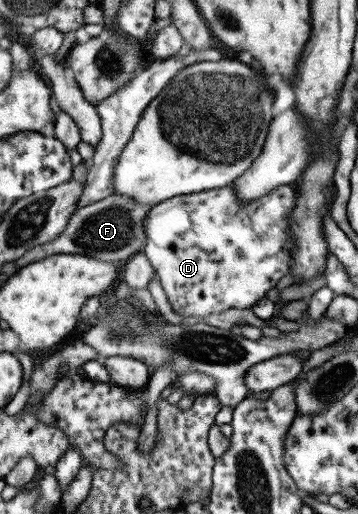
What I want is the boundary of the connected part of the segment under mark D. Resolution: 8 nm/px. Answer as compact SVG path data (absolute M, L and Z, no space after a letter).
M233 182L228 185L221 186L216 189L202 190L196 193L189 193L171 197L169 200L161 201L153 205L149 209L149 213L144 219L144 247L141 252L148 258L150 265L153 266L153 271L160 282L161 288L165 293L167 302L170 304L170 309L175 311L178 315L186 315L192 317L206 317L207 315L218 315L227 309L250 309L251 307L266 295L282 279L284 275L288 274L291 268L291 249L293 249L293 235L288 229L288 216L293 211L295 206L295 194L291 185L286 184L283 186L275 187L270 190L270 193L264 194L255 200L250 200L245 204L237 202L237 195L233 188Z

